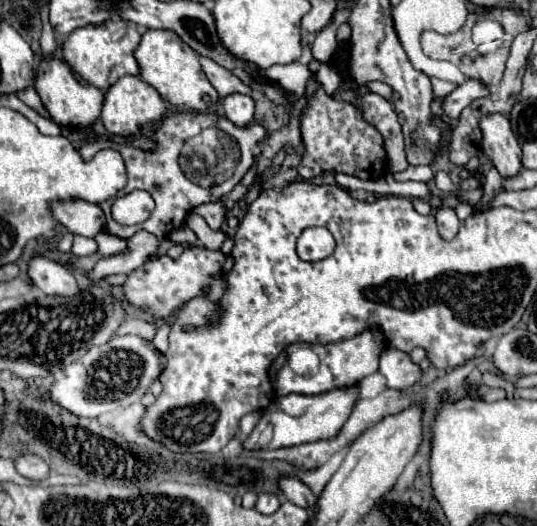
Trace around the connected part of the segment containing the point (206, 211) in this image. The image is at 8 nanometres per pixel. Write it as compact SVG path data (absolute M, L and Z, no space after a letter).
M215 201L215 203L207 203L207 205L199 205L199 209L195 209L195 213L199 213L211 229L219 229L225 221L225 215L227 215L227 209L221 201Z

